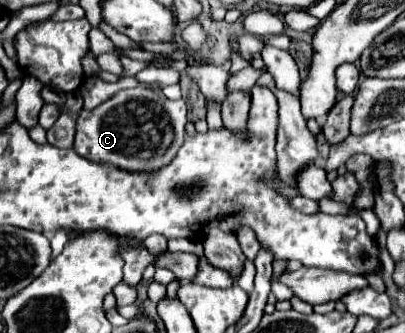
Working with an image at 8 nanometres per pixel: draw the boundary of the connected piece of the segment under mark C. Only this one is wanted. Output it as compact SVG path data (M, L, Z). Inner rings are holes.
M123 89L95 109L81 109L75 119L73 149L91 159L105 161L129 171L151 171L171 163L183 145L187 105L183 99L169 101L149 89Z

